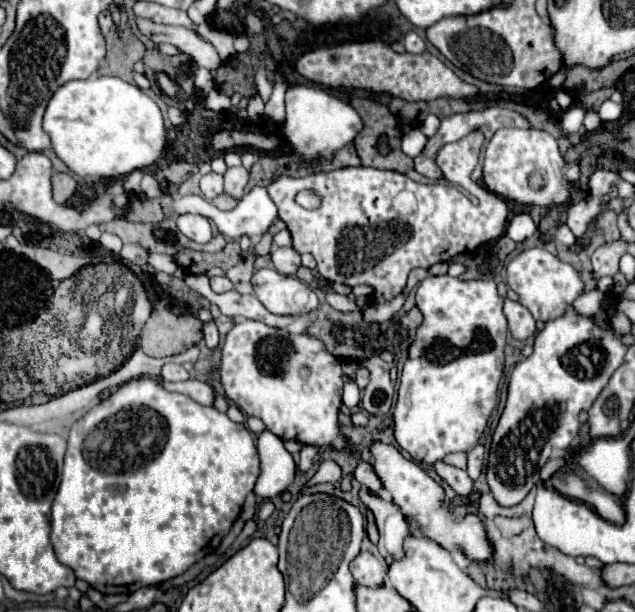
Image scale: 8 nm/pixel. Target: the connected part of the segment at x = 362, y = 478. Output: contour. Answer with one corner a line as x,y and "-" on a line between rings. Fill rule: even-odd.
360,461
358,467
354,469
354,477
360,481
360,485
368,487
370,491
382,489
380,477
376,475
376,471
372,471
372,463
370,463
370,461

